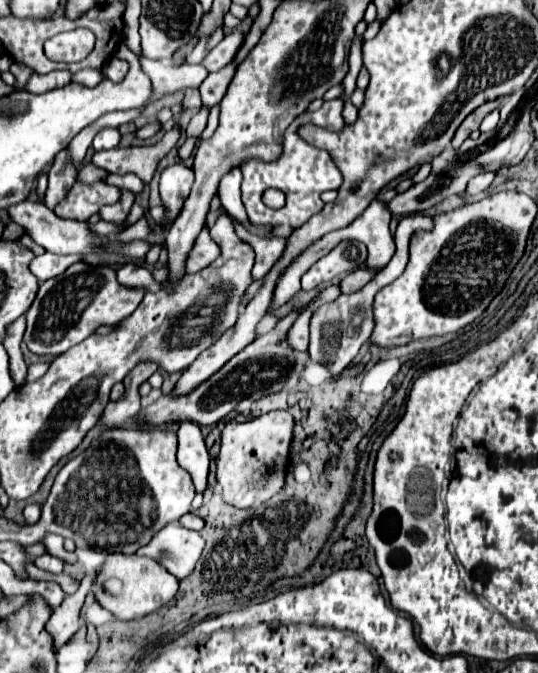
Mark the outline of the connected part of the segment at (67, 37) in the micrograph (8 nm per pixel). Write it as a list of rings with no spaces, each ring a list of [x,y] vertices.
[[[76,28],[72,32],[62,32],[44,44],[44,52],[54,62],[80,62],[92,52],[94,34],[86,28]]]

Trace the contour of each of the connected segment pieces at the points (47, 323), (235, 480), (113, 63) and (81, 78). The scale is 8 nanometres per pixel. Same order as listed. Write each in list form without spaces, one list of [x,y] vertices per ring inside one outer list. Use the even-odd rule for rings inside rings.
[[[72,264],[64,274],[42,282],[38,296],[26,312],[28,328],[24,342],[38,356],[58,356],[94,334],[100,326],[112,326],[128,318],[144,298],[144,290],[126,288],[116,282],[116,272],[110,266]]]
[[[274,410],[246,422],[228,422],[220,434],[220,454],[216,458],[216,484],[224,502],[234,508],[254,508],[276,496],[286,482],[290,450],[294,440],[294,418],[288,410]]]
[[[112,56],[112,58],[104,64],[102,72],[104,72],[104,76],[106,76],[106,78],[110,78],[110,80],[118,82],[118,80],[122,80],[122,78],[126,76],[126,72],[128,72],[128,62],[118,60],[116,56]]]
[[[86,68],[86,70],[80,70],[72,76],[74,82],[84,82],[84,86],[96,86],[100,82],[100,70],[94,70],[94,68]]]

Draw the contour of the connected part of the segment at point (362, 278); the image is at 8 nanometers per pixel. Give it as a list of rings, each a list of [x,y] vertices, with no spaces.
[[[358,268],[356,272],[348,274],[342,282],[340,282],[340,288],[344,294],[350,294],[350,292],[356,292],[360,290],[362,286],[366,286],[366,282],[370,282],[374,276],[372,270],[366,270],[366,268]]]

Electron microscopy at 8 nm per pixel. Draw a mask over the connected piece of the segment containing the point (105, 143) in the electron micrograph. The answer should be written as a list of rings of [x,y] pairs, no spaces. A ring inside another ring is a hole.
[[[102,128],[96,136],[94,136],[94,150],[110,150],[116,148],[120,142],[120,132],[116,128]]]

